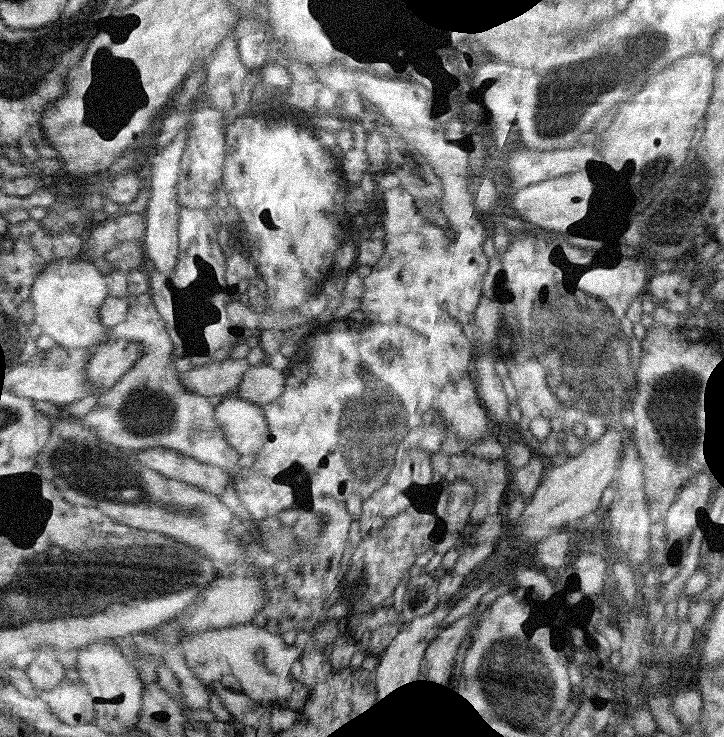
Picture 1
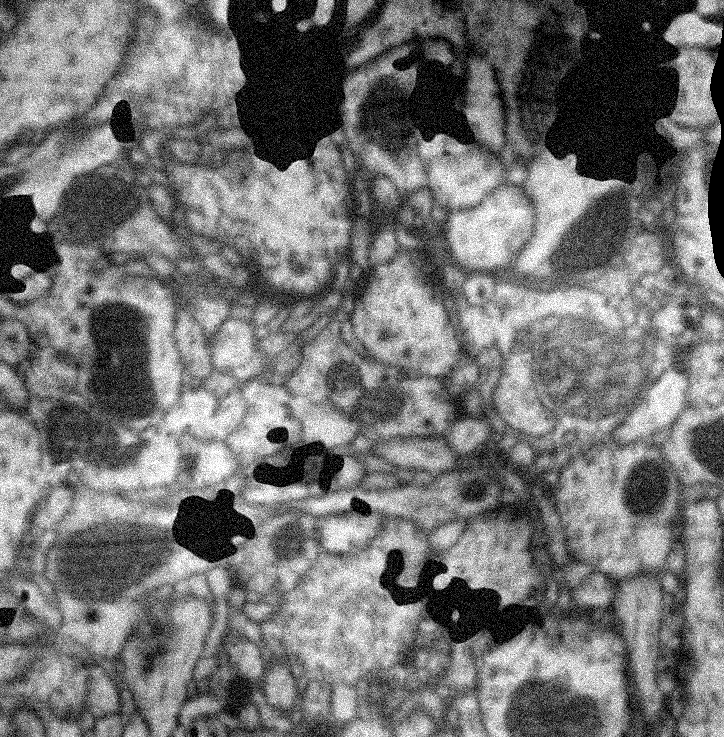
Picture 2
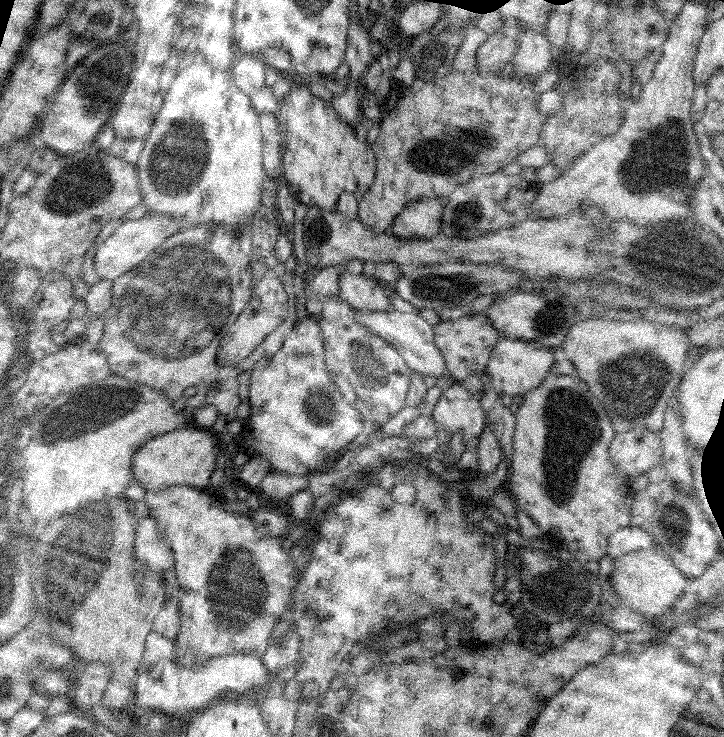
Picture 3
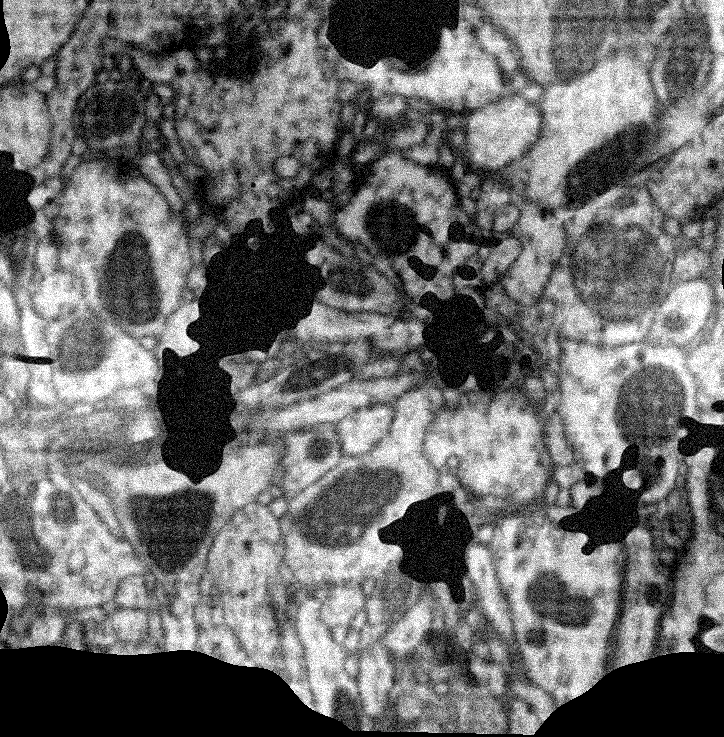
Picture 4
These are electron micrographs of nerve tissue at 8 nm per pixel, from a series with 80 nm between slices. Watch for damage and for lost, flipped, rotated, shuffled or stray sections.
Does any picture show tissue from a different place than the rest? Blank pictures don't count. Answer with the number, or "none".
none

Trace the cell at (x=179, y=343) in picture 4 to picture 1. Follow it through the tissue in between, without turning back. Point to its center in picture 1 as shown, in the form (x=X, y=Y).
(x=245, y=424)

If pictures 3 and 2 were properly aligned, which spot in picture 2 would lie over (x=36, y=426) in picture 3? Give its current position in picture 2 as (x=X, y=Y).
(x=631, y=209)

